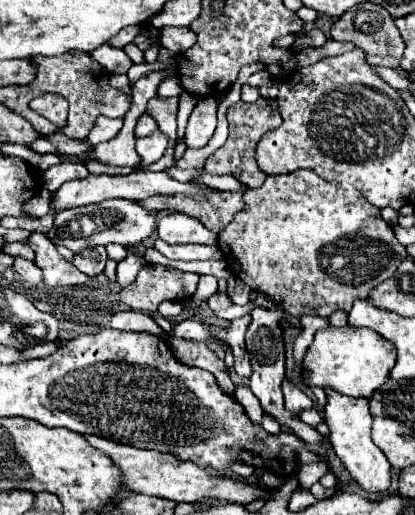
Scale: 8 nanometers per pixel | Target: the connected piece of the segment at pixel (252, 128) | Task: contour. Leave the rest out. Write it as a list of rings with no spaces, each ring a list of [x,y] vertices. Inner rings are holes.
[[[258,99],[254,103],[238,101],[228,109],[226,117],[228,117],[228,125],[230,125],[228,141],[206,159],[204,169],[210,175],[234,175],[238,181],[242,181],[250,189],[260,187],[266,179],[266,173],[262,173],[256,163],[256,147],[258,147],[258,141],[262,139],[264,133],[280,127],[280,123],[282,123],[278,103],[276,103],[276,99]]]

